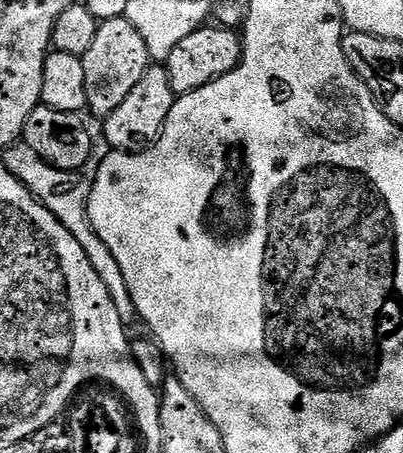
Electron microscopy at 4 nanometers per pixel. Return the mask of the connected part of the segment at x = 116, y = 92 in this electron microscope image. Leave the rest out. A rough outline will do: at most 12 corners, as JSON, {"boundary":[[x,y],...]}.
{"boundary":[[125,16],[82,60],[87,110],[108,118],[152,65]]}

